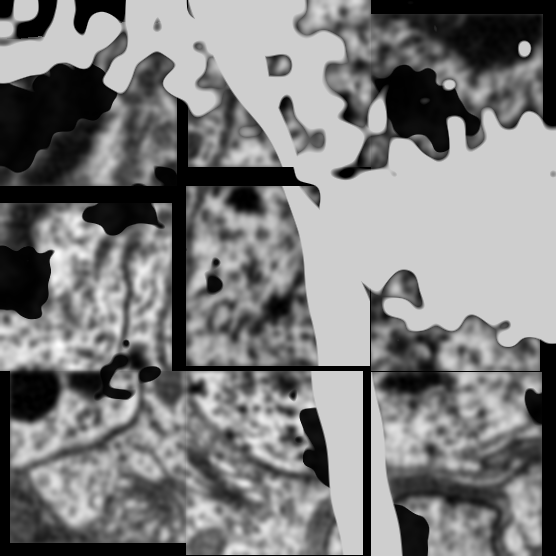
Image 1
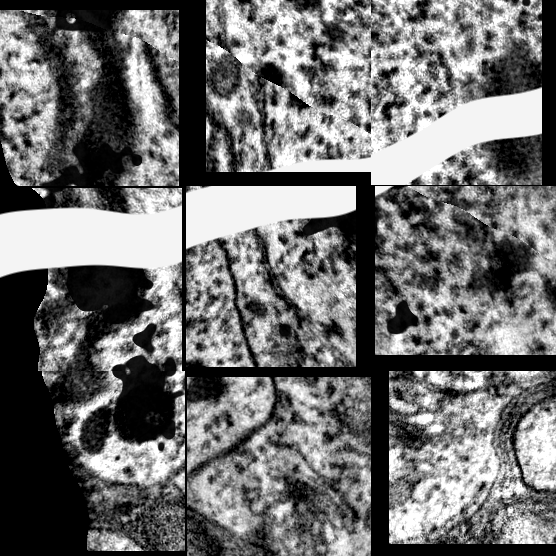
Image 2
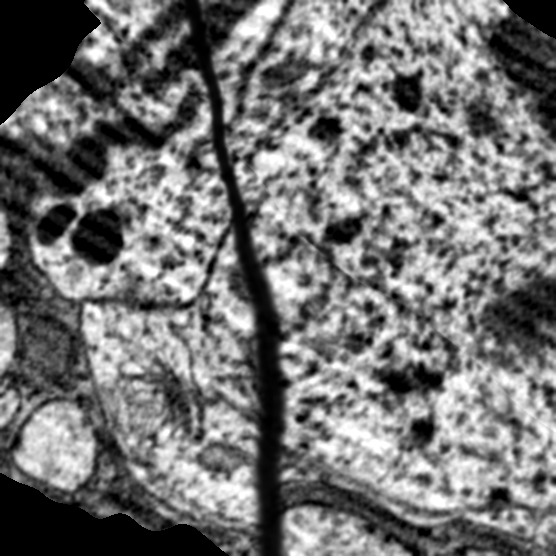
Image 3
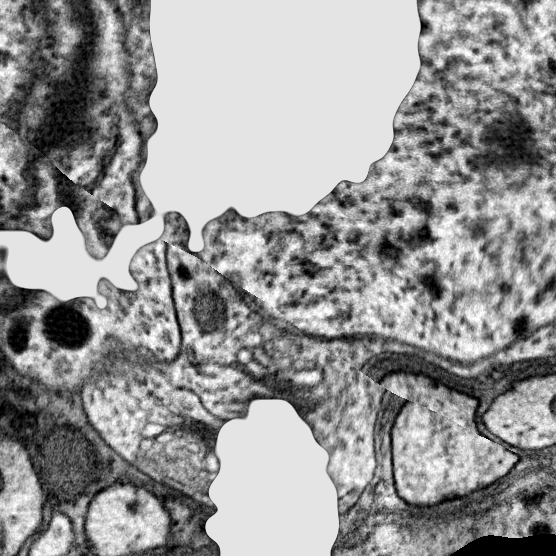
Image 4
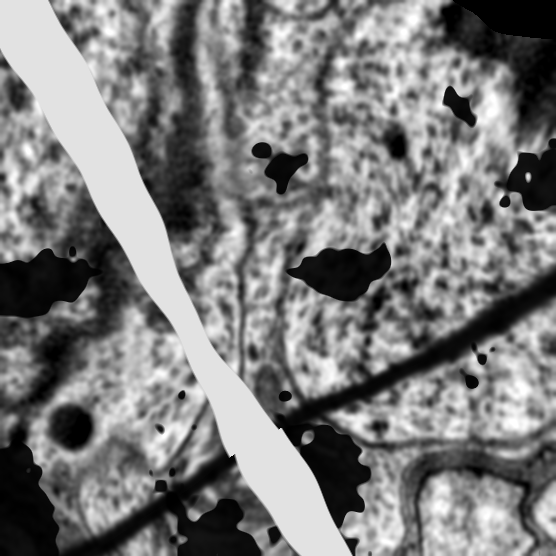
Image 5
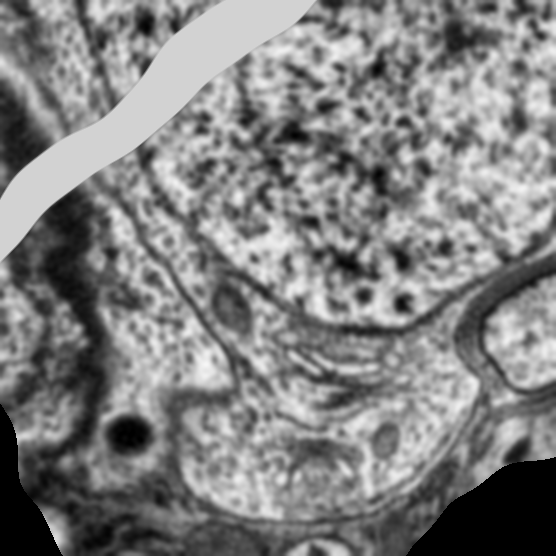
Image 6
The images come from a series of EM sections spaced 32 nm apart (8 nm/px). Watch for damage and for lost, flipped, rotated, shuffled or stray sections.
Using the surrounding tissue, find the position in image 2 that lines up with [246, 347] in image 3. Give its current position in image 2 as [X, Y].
[335, 416]

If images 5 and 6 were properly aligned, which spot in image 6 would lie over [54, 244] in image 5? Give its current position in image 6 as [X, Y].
[5, 284]

